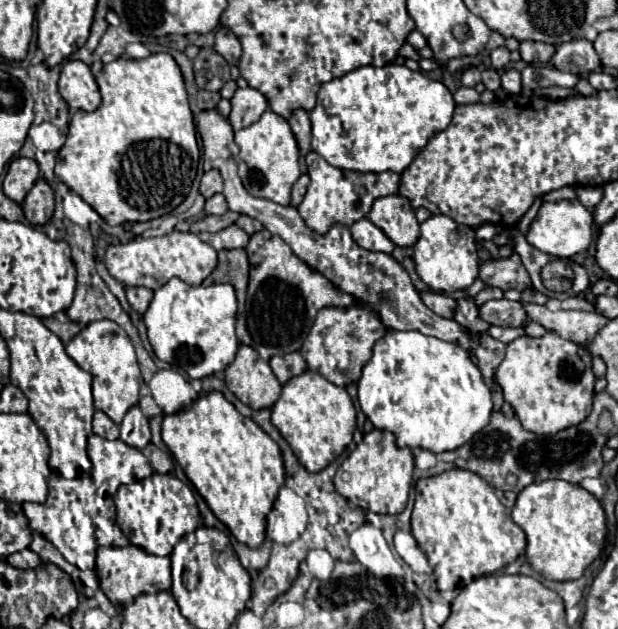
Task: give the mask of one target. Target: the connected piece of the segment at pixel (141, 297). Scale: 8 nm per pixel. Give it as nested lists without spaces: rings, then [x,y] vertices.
[[[126,287],[126,295],[132,309],[136,309],[138,313],[144,313],[150,307],[150,301],[154,297],[154,293],[146,287]]]

